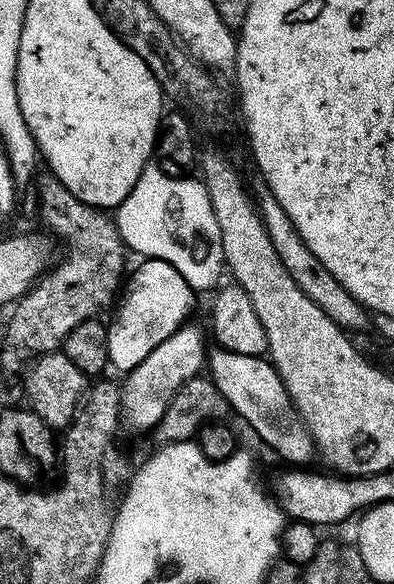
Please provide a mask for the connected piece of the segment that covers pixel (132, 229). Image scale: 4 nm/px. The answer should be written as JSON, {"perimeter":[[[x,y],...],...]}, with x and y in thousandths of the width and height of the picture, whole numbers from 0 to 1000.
{"perimeter":[[[383,272],[353,298],[340,322],[292,356],[289,380],[302,394],[307,414],[332,432],[340,428],[360,440],[416,445],[431,454],[442,454],[472,485],[487,491],[490,500],[508,502],[508,498],[533,493],[541,497],[561,483],[556,478],[574,461],[561,399],[515,308],[487,300],[429,300],[426,295],[409,289],[398,276]]]}

